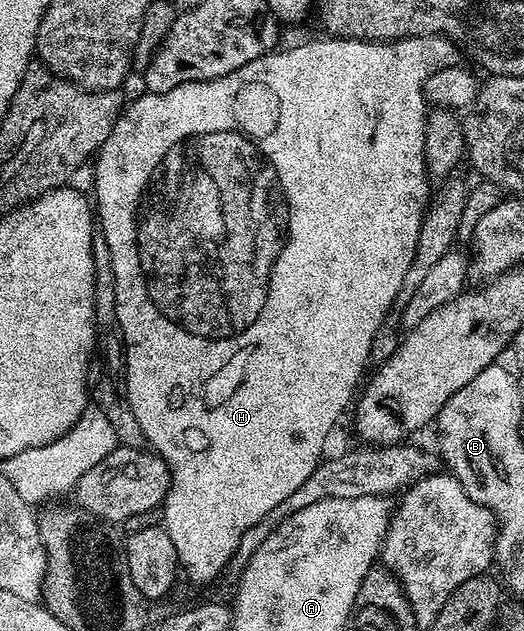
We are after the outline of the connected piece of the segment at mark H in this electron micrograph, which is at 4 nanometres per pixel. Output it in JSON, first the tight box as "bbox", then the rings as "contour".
{"bbox":[93,36,460,585],"contour":[[[328,36],[326,40],[307,41],[304,45],[293,46],[292,49],[280,48],[278,51],[269,52],[264,57],[258,57],[245,63],[245,67],[237,67],[237,71],[229,71],[229,75],[214,77],[212,81],[181,83],[181,87],[173,87],[173,91],[164,93],[147,92],[141,99],[130,102],[120,113],[113,131],[109,131],[109,139],[105,139],[105,143],[99,148],[93,161],[93,205],[97,210],[98,228],[99,225],[103,228],[100,229],[101,236],[105,239],[105,243],[109,243],[109,251],[112,255],[117,323],[123,333],[128,406],[140,424],[141,431],[144,432],[146,444],[163,458],[171,472],[171,486],[167,492],[167,498],[163,500],[161,506],[161,524],[166,529],[169,539],[173,539],[173,547],[177,547],[180,570],[185,577],[187,573],[188,579],[196,581],[199,585],[207,585],[221,575],[223,577],[230,560],[233,559],[234,552],[237,551],[241,535],[244,535],[245,531],[249,530],[249,527],[253,527],[255,523],[260,523],[261,519],[264,519],[277,503],[284,502],[293,491],[301,487],[314,469],[320,465],[321,458],[324,456],[323,440],[330,435],[331,428],[339,421],[339,416],[346,409],[348,412],[349,406],[364,380],[363,368],[371,361],[373,339],[384,328],[383,320],[386,319],[391,304],[400,300],[399,292],[405,283],[405,275],[413,263],[423,215],[427,212],[429,204],[429,193],[427,197],[429,178],[423,162],[423,132],[429,105],[424,98],[423,85],[431,75],[441,71],[442,68],[460,64],[460,50],[447,37],[405,37],[386,43],[357,41],[349,37],[333,36]]]}

